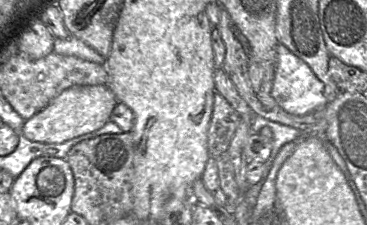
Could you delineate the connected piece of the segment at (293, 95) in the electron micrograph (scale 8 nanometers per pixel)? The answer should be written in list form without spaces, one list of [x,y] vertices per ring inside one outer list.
[[[278,43],[277,65],[272,97],[285,112],[302,116],[324,108],[328,103],[324,85],[311,68]]]

